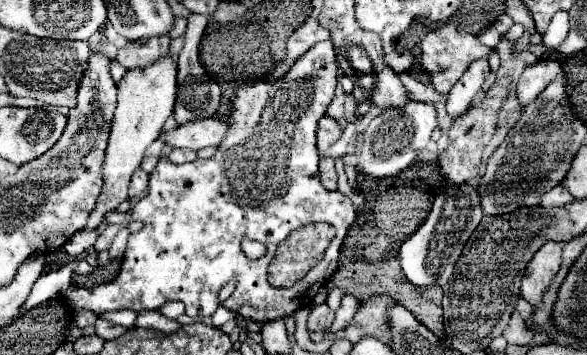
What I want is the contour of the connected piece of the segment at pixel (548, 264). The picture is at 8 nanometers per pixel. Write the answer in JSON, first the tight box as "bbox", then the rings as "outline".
{"bbox":[520,242,562,308],"outline":[[[546,242],[530,260],[526,274],[522,278],[520,294],[534,308],[542,304],[542,296],[548,290],[550,282],[558,274],[562,264],[562,246],[558,242]]]}

